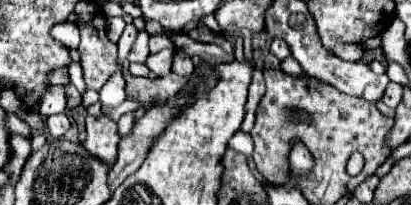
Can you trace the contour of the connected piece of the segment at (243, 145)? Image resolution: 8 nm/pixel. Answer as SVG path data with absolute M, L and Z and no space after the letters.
M237 131L235 137L229 141L229 147L233 147L235 151L239 151L239 153L251 157L251 151L253 151L253 139L251 139L249 133L241 133L241 131Z

